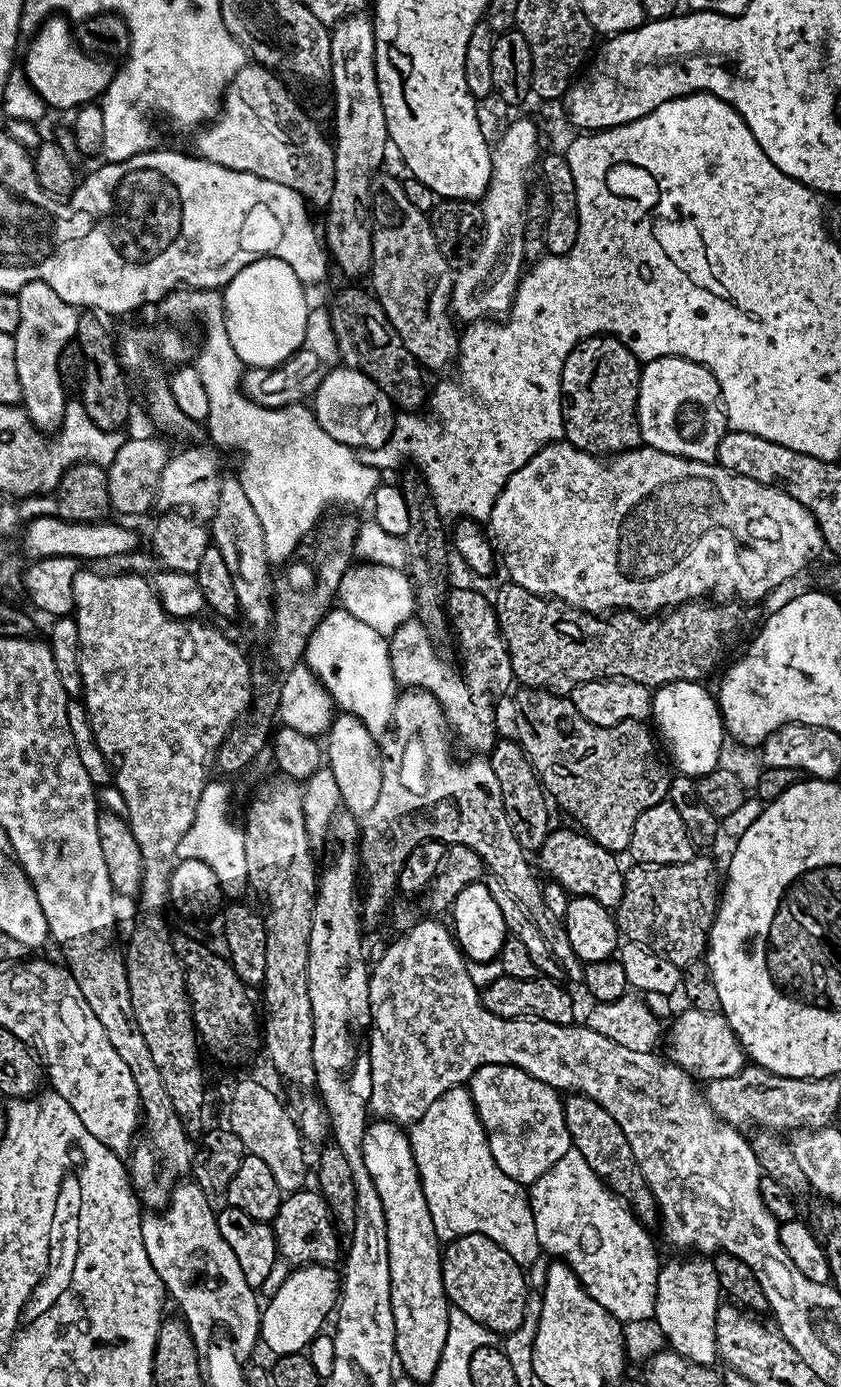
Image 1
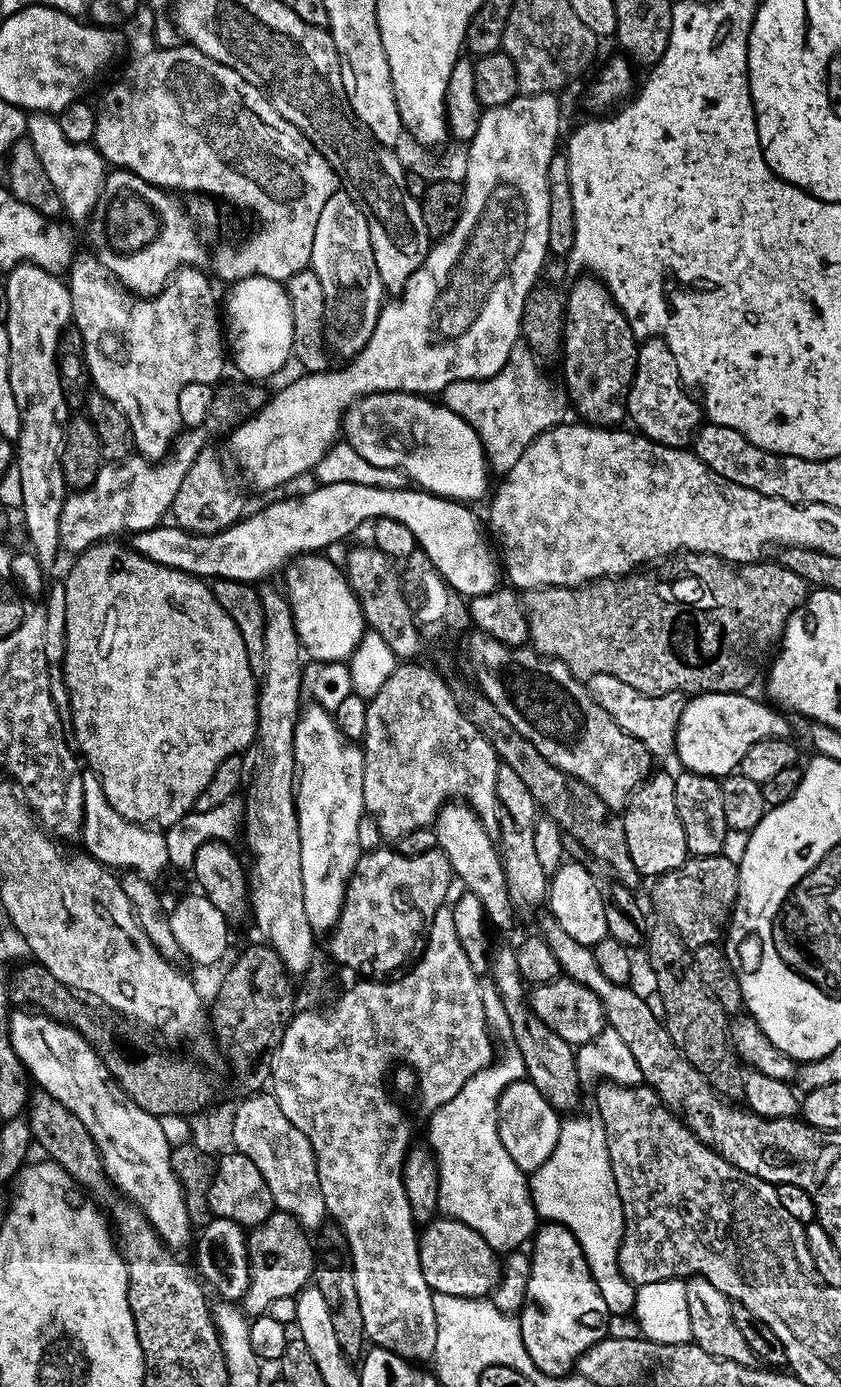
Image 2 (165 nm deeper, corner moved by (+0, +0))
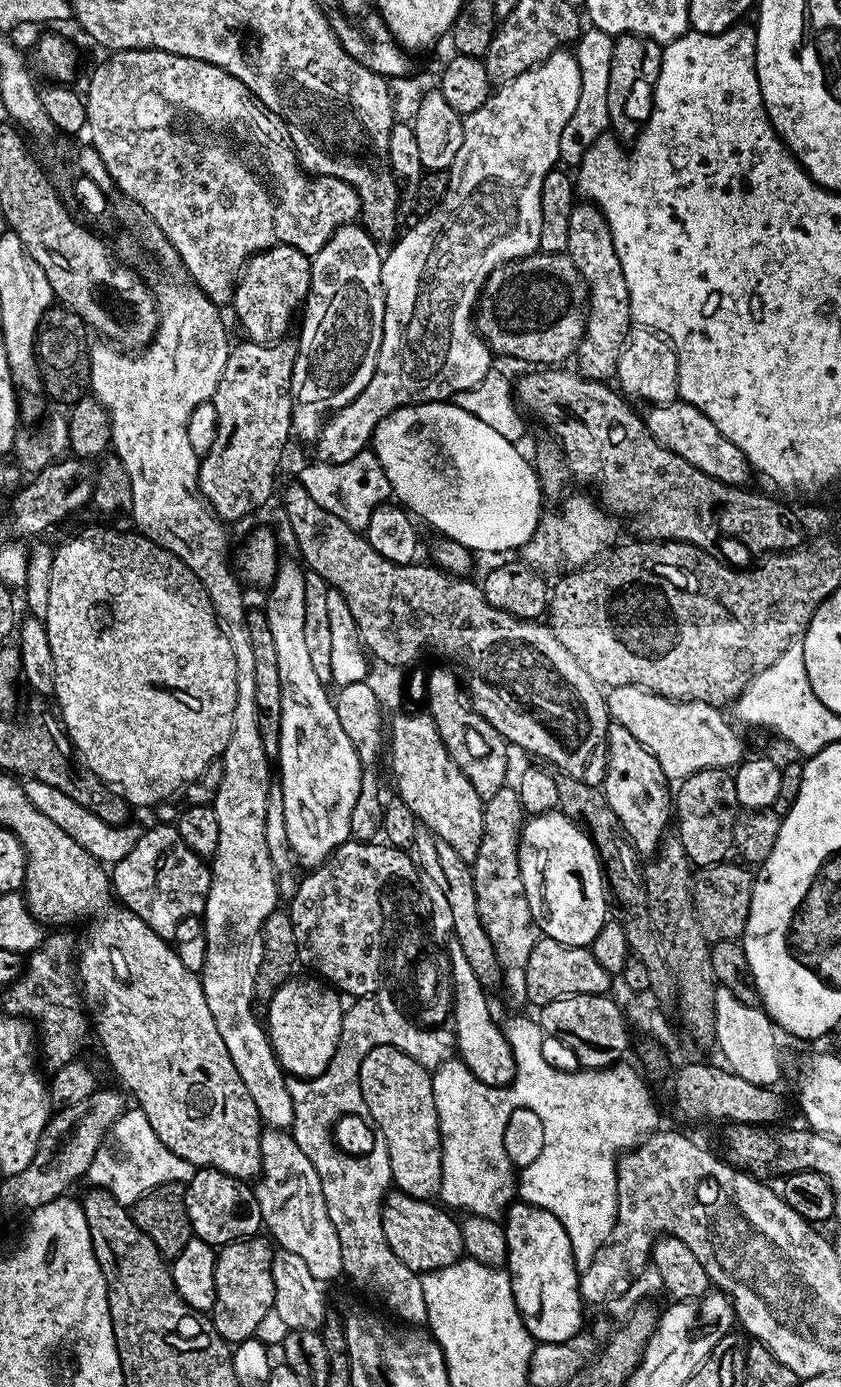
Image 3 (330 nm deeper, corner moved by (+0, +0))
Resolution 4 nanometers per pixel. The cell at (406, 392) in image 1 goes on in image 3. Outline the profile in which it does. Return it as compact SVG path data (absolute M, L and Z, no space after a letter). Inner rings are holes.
M280 244L266 252L257 252L244 266L230 301L236 307L236 316L248 331L253 344L274 344L285 339L292 315L301 311L312 285L312 261L297 248Z

